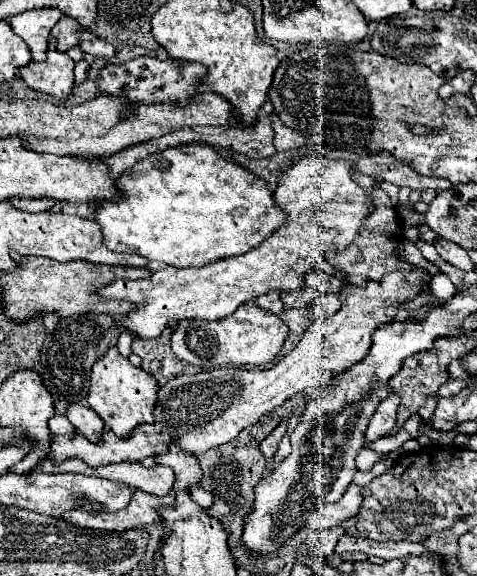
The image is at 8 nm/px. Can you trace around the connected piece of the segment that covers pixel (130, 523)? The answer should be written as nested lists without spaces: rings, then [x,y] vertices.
[[[136,491],[132,501],[120,511],[106,513],[100,509],[96,513],[90,513],[88,505],[84,505],[82,509],[66,511],[64,519],[70,521],[72,525],[88,527],[96,531],[124,531],[124,529],[138,529],[150,523],[158,523],[160,507],[174,507],[174,495],[170,493],[166,497],[156,497],[144,491]]]

